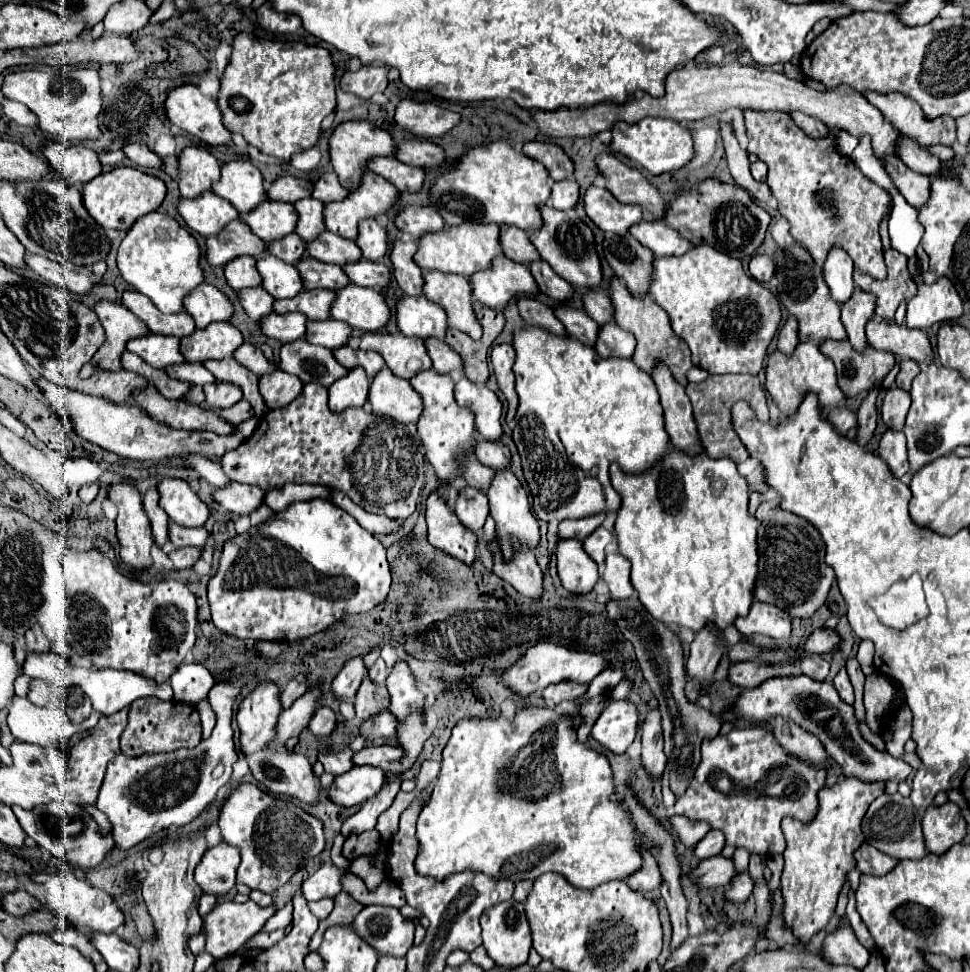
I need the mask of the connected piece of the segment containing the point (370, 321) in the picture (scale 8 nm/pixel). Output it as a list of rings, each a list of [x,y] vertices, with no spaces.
[[[347,285],[347,289],[337,291],[331,317],[349,323],[353,329],[373,333],[381,331],[389,323],[391,309],[379,291]]]

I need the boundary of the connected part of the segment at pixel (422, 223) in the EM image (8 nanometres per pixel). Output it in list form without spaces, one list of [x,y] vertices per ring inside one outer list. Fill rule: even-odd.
[[[405,207],[395,215],[395,225],[419,241],[427,233],[439,233],[445,229],[443,217],[433,207]]]

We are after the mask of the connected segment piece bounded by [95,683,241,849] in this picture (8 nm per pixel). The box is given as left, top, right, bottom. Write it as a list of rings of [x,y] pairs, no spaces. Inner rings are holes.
[[[239,683],[211,689],[207,701],[217,715],[217,725],[211,737],[201,739],[197,747],[141,757],[119,755],[111,761],[95,805],[109,817],[119,849],[131,849],[163,829],[191,823],[215,799],[219,787],[231,779],[233,763],[237,761],[231,719],[239,689]]]

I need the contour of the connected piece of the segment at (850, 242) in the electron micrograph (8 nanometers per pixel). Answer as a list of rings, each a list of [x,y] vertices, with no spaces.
[[[751,109],[745,111],[745,127],[749,137],[747,151],[767,163],[767,185],[777,199],[777,211],[791,225],[793,239],[805,247],[819,265],[825,263],[833,247],[841,247],[861,273],[883,279],[887,271],[879,223],[891,211],[891,195],[865,177],[849,157],[837,153],[833,133],[827,141],[815,141],[795,125],[789,113],[759,113]]]

